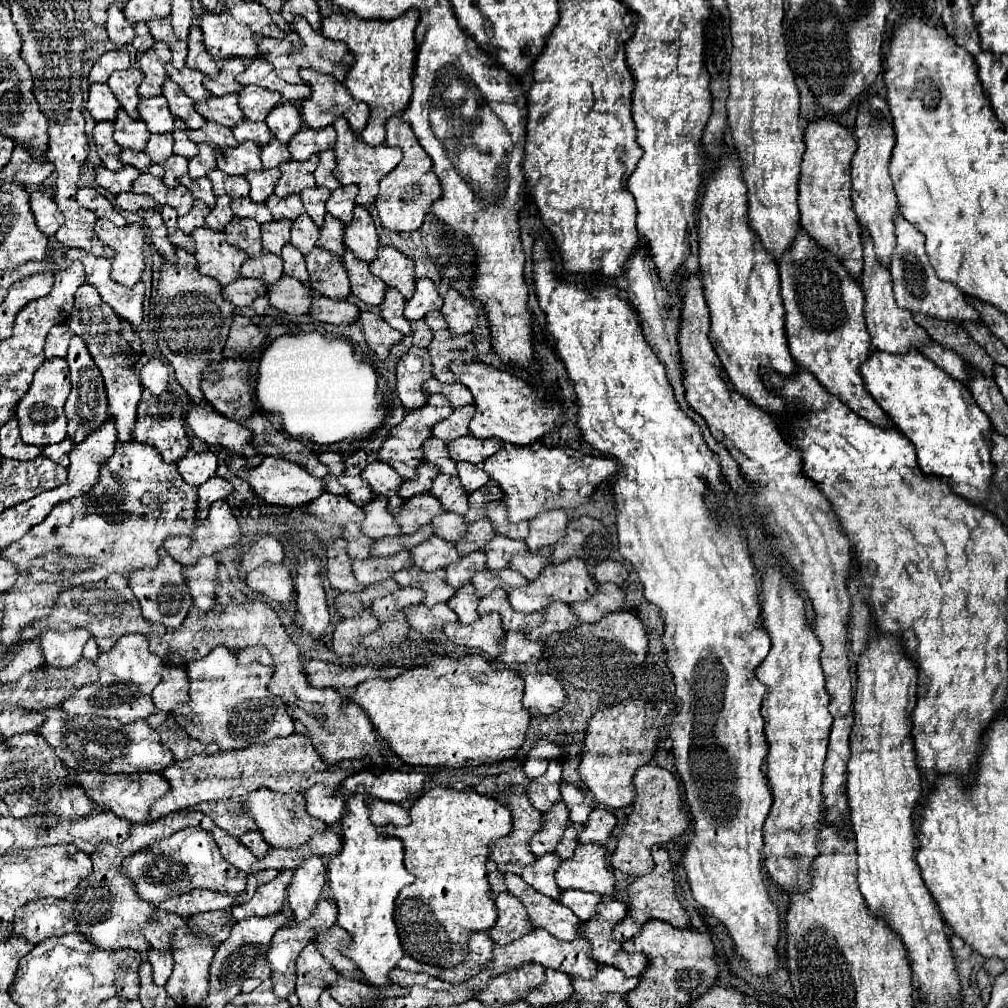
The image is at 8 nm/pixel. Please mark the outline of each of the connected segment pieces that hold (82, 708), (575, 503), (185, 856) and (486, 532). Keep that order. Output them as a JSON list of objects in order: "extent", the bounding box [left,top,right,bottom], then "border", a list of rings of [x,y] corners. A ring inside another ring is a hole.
[{"extent":[60,633,162,723],"border":[[[132,633],[120,637],[116,647],[110,651],[100,653],[96,659],[100,679],[96,683],[88,683],[80,687],[70,699],[66,699],[60,707],[68,715],[68,719],[80,717],[80,715],[100,715],[100,717],[114,717],[120,723],[132,723],[138,719],[146,719],[150,711],[154,711],[152,705],[152,689],[158,685],[162,677],[162,659],[148,649],[148,639],[144,635]]]},{"extent":[482,445,616,521],"border":[[[510,445],[488,457],[482,469],[504,491],[502,503],[506,505],[508,517],[512,521],[528,521],[540,511],[580,507],[598,483],[616,471],[616,463],[612,459],[582,455],[566,446],[540,447],[534,451],[530,447]]]},{"extent":[120,829,246,905],"border":[[[202,829],[176,831],[174,835],[126,857],[120,869],[132,879],[138,897],[152,905],[160,905],[190,889],[212,889],[222,893],[242,893],[246,889],[246,873],[234,869],[218,851],[214,837]]]},{"extent":[454,519,494,555],"border":[[[478,519],[478,521],[470,523],[466,535],[460,541],[454,543],[456,545],[456,551],[460,555],[468,555],[470,551],[478,551],[478,549],[484,547],[484,543],[488,539],[492,539],[492,535],[494,535],[492,523],[488,519]]]}]

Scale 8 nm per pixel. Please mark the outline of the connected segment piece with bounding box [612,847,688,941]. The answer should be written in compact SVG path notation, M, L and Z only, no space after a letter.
M652 847L652 855L654 855L654 869L648 875L642 877L634 877L628 885L628 915L612 929L612 939L616 941L626 941L632 935L636 935L636 931L650 919L660 919L666 921L678 929L688 927L688 915L682 909L680 901L676 899L676 891L674 891L674 877L672 877L672 863L670 857L664 849L660 847Z

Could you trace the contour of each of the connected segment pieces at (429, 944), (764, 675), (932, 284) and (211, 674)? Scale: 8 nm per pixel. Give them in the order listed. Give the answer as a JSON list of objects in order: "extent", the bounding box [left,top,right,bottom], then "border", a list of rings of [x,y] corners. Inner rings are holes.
[{"extent":[382,787,512,969],"border":[[[434,787],[410,807],[410,819],[412,823],[406,827],[386,825],[382,829],[384,837],[396,837],[404,843],[404,865],[412,875],[416,875],[416,881],[406,885],[396,897],[394,919],[400,943],[404,953],[412,959],[450,969],[466,955],[466,935],[470,931],[486,931],[494,925],[496,909],[494,899],[490,899],[490,885],[486,881],[486,845],[510,833],[512,815],[506,805],[498,803],[494,797],[480,795],[474,789],[454,791],[448,787]]]},{"extent":[756,565,832,895],"border":[[[770,565],[762,575],[762,619],[772,639],[772,649],[756,669],[756,677],[766,687],[762,699],[762,717],[768,739],[766,775],[774,799],[764,823],[764,867],[774,885],[792,895],[794,891],[806,893],[810,889],[812,863],[820,855],[820,787],[832,715],[828,711],[830,697],[820,667],[820,641],[806,621],[804,599],[776,565]]]},{"extent":[890,215,978,323],"border":[[[896,215],[894,223],[896,223],[898,245],[892,255],[890,273],[892,273],[892,285],[894,285],[894,299],[898,307],[912,311],[912,313],[924,313],[930,317],[938,317],[942,321],[954,321],[954,323],[976,321],[978,313],[972,305],[966,303],[964,295],[952,283],[940,281],[936,277],[936,271],[928,263],[928,255],[924,249],[924,235],[918,233],[918,229],[912,227],[902,215]]]},{"extent":[172,645,294,749],"border":[[[218,645],[200,661],[186,663],[186,673],[188,673],[188,681],[190,681],[190,695],[188,695],[186,703],[180,703],[172,711],[172,715],[174,715],[176,723],[192,739],[198,739],[200,743],[216,743],[220,749],[246,749],[250,745],[260,745],[260,743],[266,745],[272,739],[288,737],[294,733],[294,721],[288,715],[286,703],[268,691],[268,681],[274,673],[272,667],[266,667],[262,663],[242,665],[236,659],[234,651]]]}]

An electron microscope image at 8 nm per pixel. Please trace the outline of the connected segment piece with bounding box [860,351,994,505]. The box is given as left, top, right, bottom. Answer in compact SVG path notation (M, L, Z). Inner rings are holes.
M872 351L860 373L876 403L894 421L898 431L914 443L922 473L946 479L954 493L972 503L984 503L994 475L990 457L992 443L986 439L992 431L992 423L974 401L968 387L954 383L950 375L938 371L920 351L908 351L906 355Z

